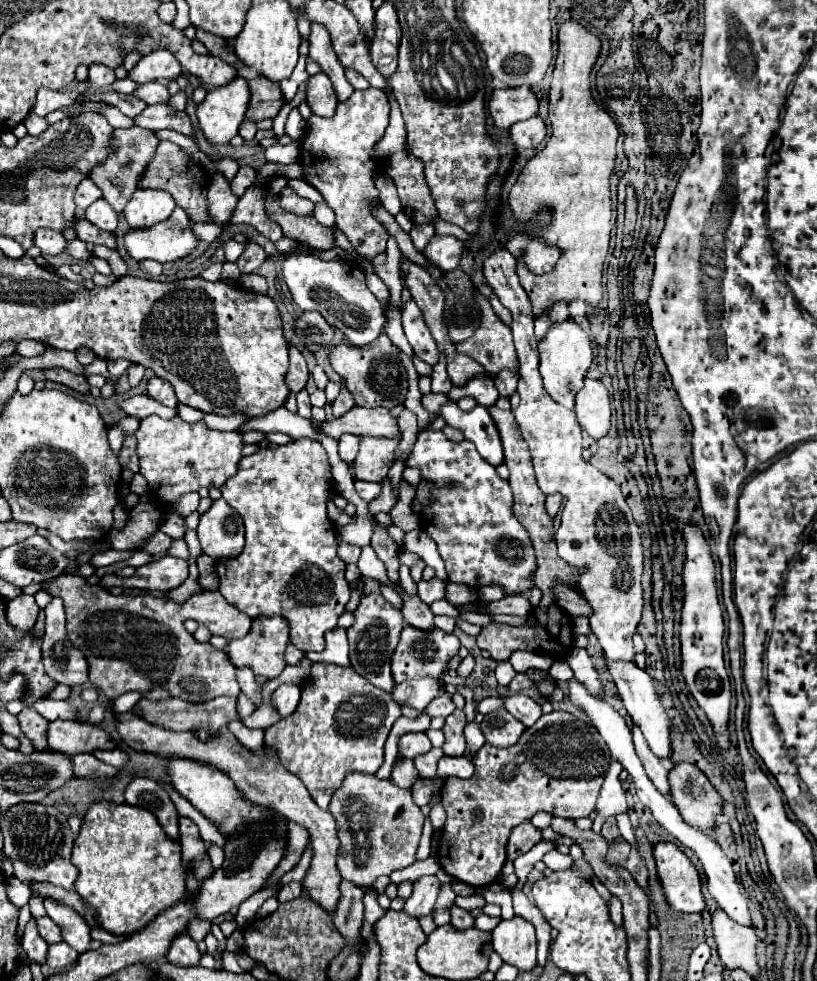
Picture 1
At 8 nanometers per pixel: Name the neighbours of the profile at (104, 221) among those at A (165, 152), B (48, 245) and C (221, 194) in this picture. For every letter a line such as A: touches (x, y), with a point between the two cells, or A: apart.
A: apart
B: apart
C: apart

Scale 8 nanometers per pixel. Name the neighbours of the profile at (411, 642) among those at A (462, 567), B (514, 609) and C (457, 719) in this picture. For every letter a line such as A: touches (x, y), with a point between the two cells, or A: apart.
A: apart
B: apart
C: apart

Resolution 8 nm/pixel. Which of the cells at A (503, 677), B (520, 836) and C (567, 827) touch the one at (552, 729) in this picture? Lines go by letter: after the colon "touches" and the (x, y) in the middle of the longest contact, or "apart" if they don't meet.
A: apart
B: touches (509, 836)
C: touches (564, 818)

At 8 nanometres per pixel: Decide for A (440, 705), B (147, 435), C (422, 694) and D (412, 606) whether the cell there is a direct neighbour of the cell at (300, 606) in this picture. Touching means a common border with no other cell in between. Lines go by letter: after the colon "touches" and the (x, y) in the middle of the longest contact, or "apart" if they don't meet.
A: apart
B: touches (234, 473)
C: apart
D: apart

